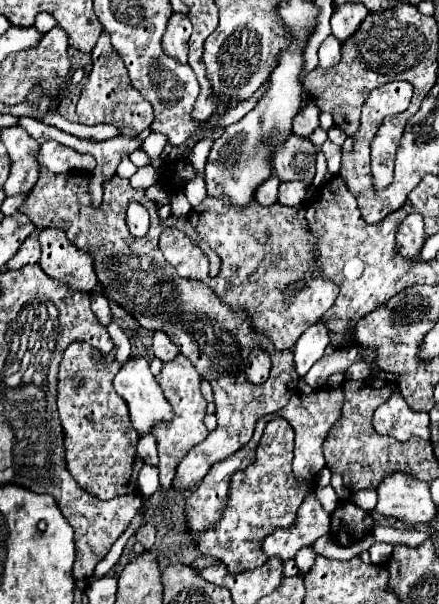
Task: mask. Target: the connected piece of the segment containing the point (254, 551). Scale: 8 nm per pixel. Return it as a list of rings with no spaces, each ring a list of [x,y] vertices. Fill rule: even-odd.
[[[273,419],[273,423],[267,423],[259,441],[255,463],[231,477],[229,503],[221,523],[217,523],[217,527],[211,527],[197,539],[197,549],[203,555],[225,563],[231,575],[261,567],[267,561],[265,553],[261,551],[261,539],[269,535],[273,527],[289,527],[293,523],[297,507],[301,505],[301,499],[305,497],[305,491],[315,487],[313,481],[297,483],[291,471],[293,437],[293,427],[287,421]]]

